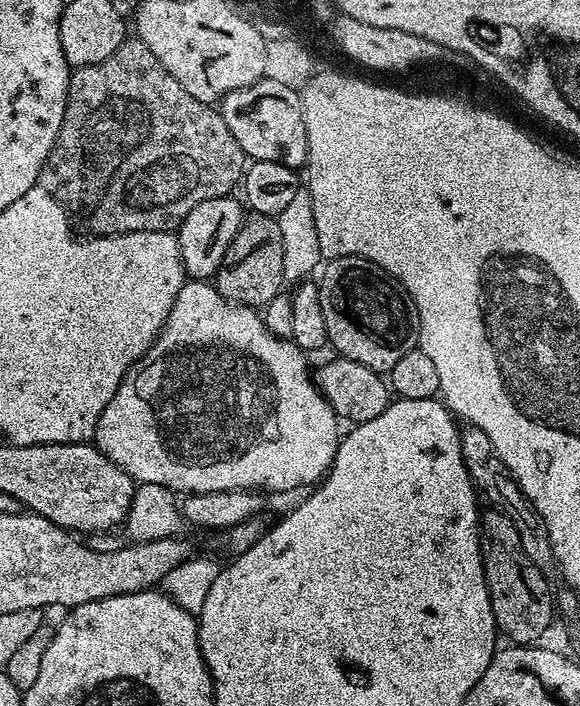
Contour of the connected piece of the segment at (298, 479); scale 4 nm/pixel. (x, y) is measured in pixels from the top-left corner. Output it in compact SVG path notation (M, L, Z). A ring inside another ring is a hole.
M189 279L180 287L178 298L150 350L146 350L143 358L122 378L114 398L106 402L106 410L102 410L96 427L96 449L106 454L106 458L110 458L114 466L126 470L126 474L130 474L137 485L157 483L172 489L176 494L240 489L255 489L271 494L270 492L288 492L291 488L302 487L303 484L315 485L332 465L332 459L342 439L342 424L330 402L326 402L326 398L317 390L313 373L310 368L308 372L308 364L304 360L307 359L300 347L293 344L291 339L275 336L265 326L264 317L257 309L246 304L232 303L220 293L215 283Z

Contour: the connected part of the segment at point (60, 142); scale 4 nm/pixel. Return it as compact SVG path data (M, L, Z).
M125 38L122 46L118 46L118 50L110 54L110 58L102 58L102 62L77 68L69 75L66 114L62 118L62 126L58 130L58 138L50 150L48 161L44 163L44 171L40 173L39 183L61 204L69 217L77 221L80 219L93 236L113 236L127 232L175 233L186 218L186 214L190 214L190 210L194 210L198 202L206 202L210 198L222 198L235 193L238 185L243 181L245 171L246 157L242 146L238 146L234 134L230 134L230 126L226 126L219 110L211 104L198 102L194 94L187 92L170 74L170 70L166 70L166 66L162 66L162 62L158 62L158 58L150 54L146 42L138 38Z

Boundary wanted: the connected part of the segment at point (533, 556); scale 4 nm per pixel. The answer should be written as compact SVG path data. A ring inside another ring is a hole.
M464 426L460 428L460 445L466 470L470 474L472 483L482 493L483 499L485 496L492 503L489 505L495 511L510 518L510 522L514 522L514 530L518 530L518 538L522 538L522 550L526 550L526 558L530 558L530 562L534 562L534 566L538 566L538 570L545 576L555 577L558 569L556 560L552 556L552 543L550 534L546 530L546 522L542 518L542 514L538 514L538 510L526 498L524 491L516 485L516 480L510 474L506 462L502 462L502 458L498 458L498 454L494 450L494 442L490 442L490 438L486 438L486 434L482 434L482 430Z

